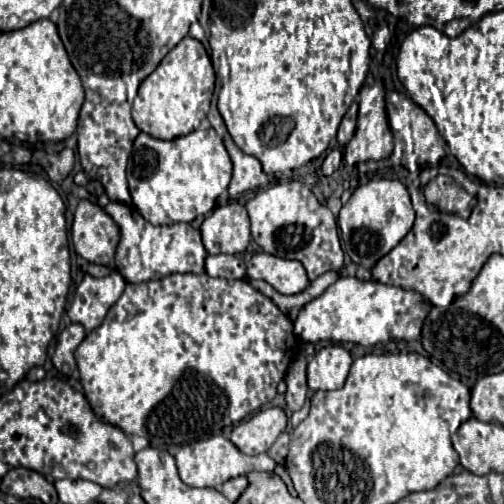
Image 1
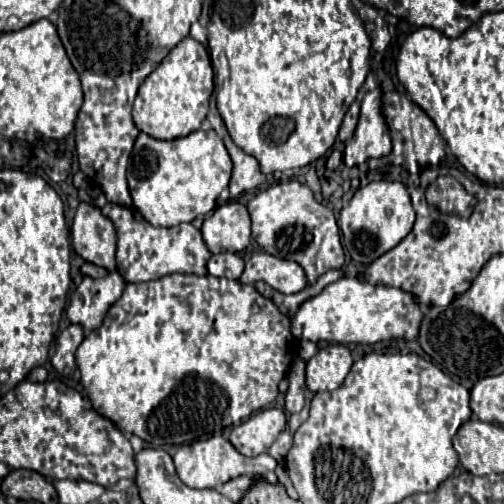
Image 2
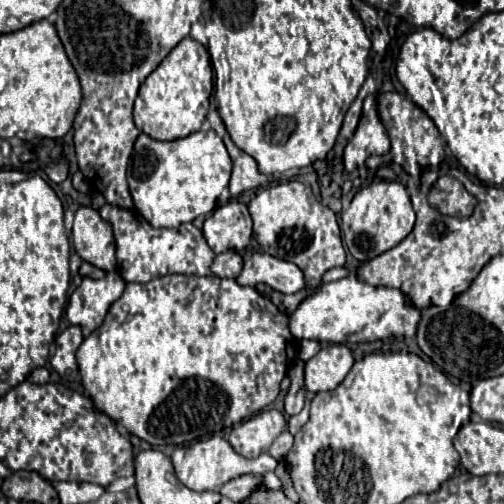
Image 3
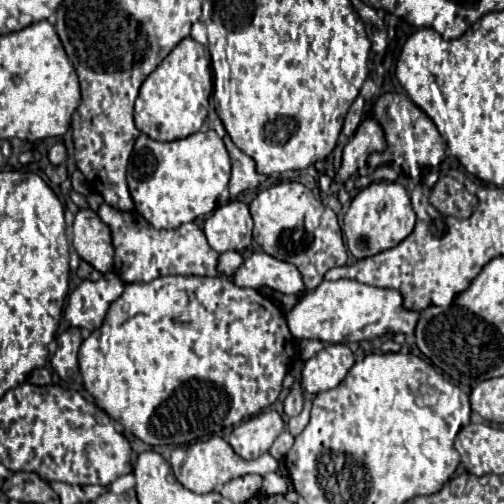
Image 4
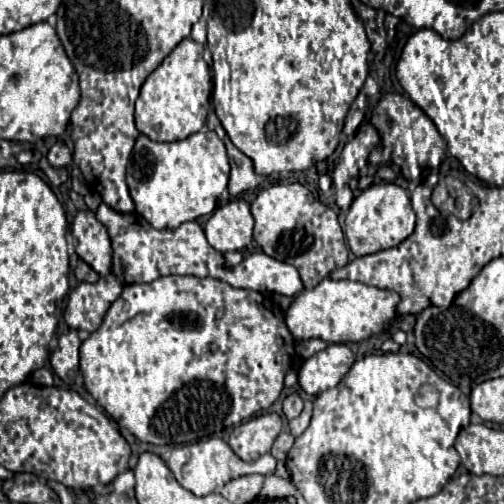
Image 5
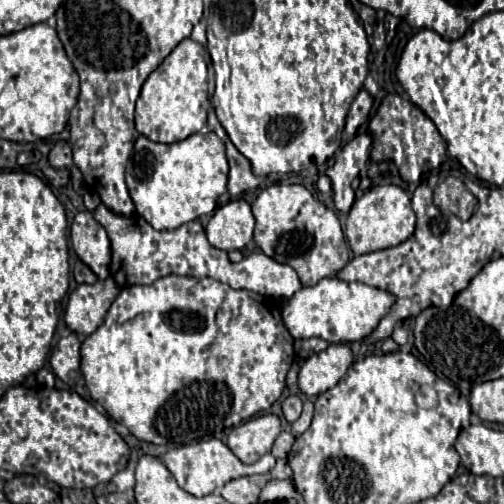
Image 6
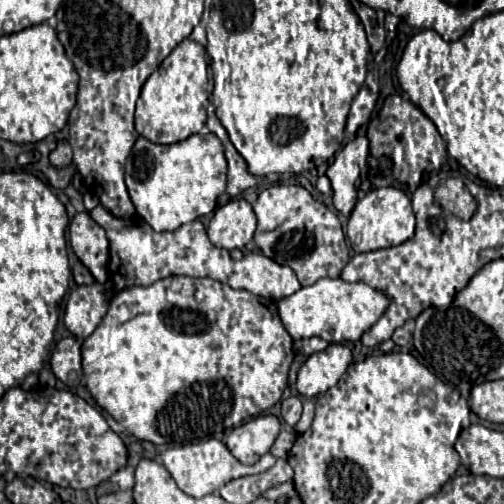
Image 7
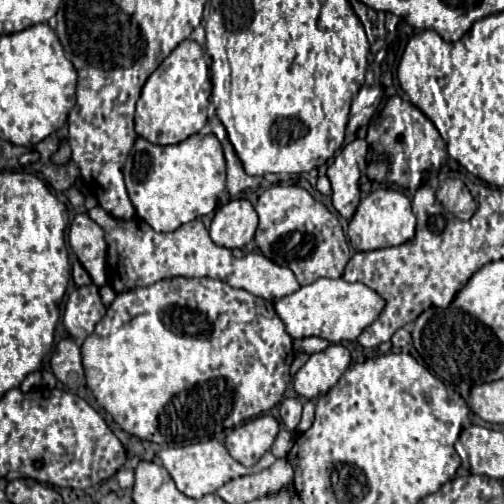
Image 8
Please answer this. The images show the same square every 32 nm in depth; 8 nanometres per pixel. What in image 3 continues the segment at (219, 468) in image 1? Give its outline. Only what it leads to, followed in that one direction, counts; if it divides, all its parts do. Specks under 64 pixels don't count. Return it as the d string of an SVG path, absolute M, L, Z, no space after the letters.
M210 438L210 440L202 440L196 444L184 444L177 446L172 454L172 464L176 470L178 480L188 486L190 490L218 490L222 484L226 484L232 478L238 478L242 474L256 474L256 476L264 476L266 472L276 468L276 460L270 454L260 454L256 460L254 458L244 458L240 456L228 440L224 438Z

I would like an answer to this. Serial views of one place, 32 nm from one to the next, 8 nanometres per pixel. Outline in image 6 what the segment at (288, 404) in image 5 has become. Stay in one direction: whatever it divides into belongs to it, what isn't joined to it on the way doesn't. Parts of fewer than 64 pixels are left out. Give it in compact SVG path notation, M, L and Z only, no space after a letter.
M288 396L282 402L282 412L284 412L288 422L294 422L300 416L300 412L302 412L302 400L298 396Z

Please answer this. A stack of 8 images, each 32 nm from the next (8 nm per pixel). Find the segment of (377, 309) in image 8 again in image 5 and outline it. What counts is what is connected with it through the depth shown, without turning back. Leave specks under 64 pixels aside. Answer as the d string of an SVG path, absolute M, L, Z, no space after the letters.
M324 278L316 288L302 290L294 296L292 306L286 310L284 318L288 330L298 340L320 338L324 342L360 342L376 336L388 324L404 332L412 332L414 314L398 314L400 296L394 290L380 290L352 280L328 280Z

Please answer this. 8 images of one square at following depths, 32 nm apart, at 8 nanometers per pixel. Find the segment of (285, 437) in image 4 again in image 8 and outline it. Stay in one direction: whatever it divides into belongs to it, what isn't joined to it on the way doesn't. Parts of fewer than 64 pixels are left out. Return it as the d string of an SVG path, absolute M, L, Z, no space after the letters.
M282 428L282 430L278 432L278 436L276 436L270 452L272 452L276 458L286 458L286 454L290 452L290 448L294 446L294 440L296 440L296 434L294 434L294 432L288 432L286 428Z

